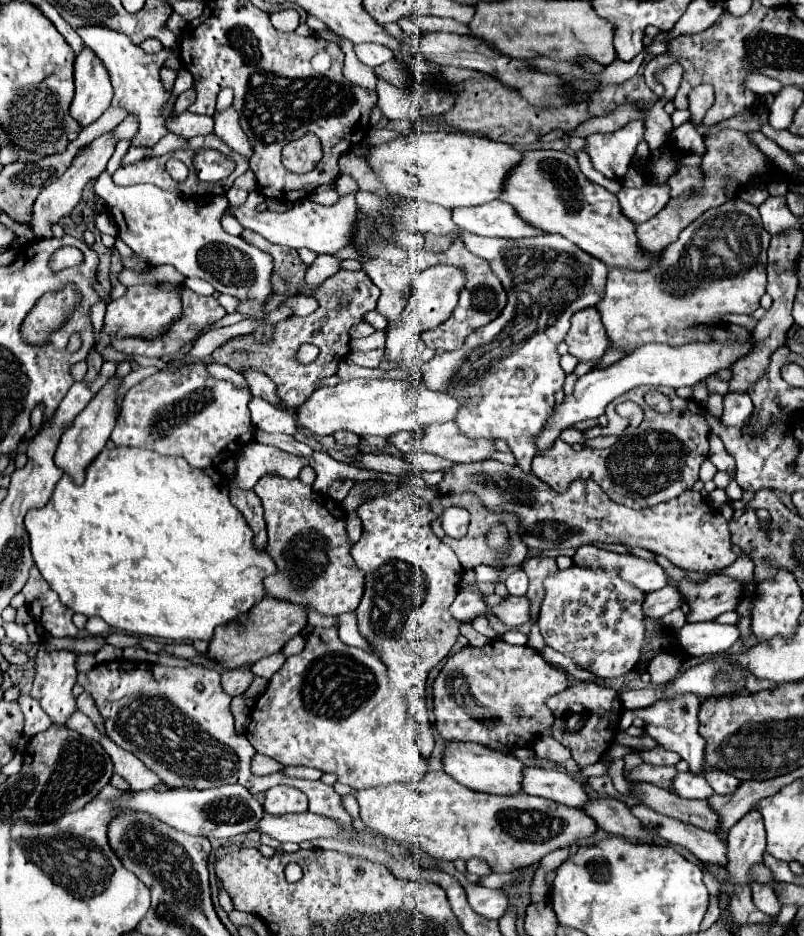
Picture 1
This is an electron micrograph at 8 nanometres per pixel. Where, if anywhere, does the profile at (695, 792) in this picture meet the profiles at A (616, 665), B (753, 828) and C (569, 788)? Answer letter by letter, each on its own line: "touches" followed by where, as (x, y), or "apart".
A: apart
B: apart
C: apart

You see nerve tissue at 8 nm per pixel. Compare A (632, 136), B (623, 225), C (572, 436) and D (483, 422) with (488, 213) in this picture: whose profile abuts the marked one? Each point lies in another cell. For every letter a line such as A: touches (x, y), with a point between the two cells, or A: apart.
A: apart
B: touches (521, 216)
C: apart
D: touches (490, 236)

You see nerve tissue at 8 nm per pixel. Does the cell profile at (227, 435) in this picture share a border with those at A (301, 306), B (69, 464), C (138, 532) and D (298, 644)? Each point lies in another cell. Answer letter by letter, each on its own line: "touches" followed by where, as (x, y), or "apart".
A: apart
B: touches (115, 424)
C: touches (169, 454)
D: apart

